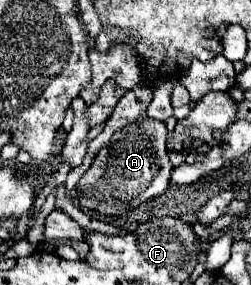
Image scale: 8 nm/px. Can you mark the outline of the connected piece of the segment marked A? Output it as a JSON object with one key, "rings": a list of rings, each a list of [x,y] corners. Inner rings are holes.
{"rings":[[[143,117],[139,123],[115,133],[111,143],[101,149],[75,187],[79,207],[99,211],[107,217],[121,217],[131,209],[137,209],[141,203],[161,195],[169,185],[173,169],[169,155],[163,149],[163,137],[167,137],[165,123],[149,117]]]}

